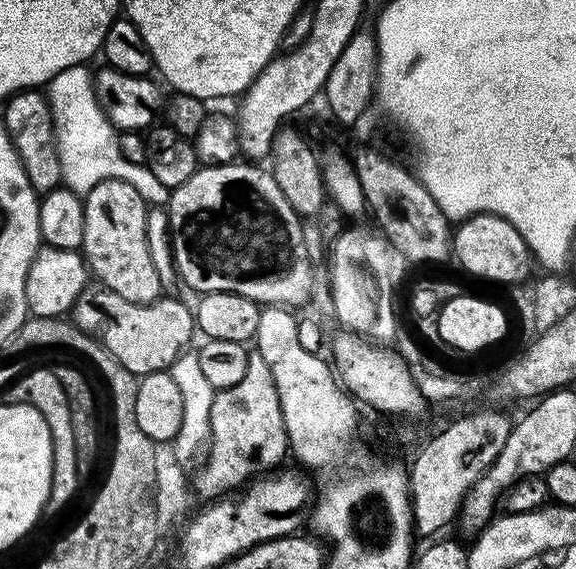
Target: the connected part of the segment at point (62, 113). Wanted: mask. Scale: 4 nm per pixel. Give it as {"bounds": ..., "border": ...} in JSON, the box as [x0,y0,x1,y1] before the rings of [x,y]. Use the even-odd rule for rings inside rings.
{"bounds":[45,65,169,207],"border":[[[86,65],[65,68],[46,87],[45,97],[51,106],[52,120],[55,126],[56,150],[60,158],[62,185],[74,194],[86,196],[107,178],[125,180],[137,188],[143,201],[151,206],[166,207],[169,191],[157,176],[145,164],[130,162],[119,146],[120,135],[105,112],[99,107],[95,95],[95,79]]]}

